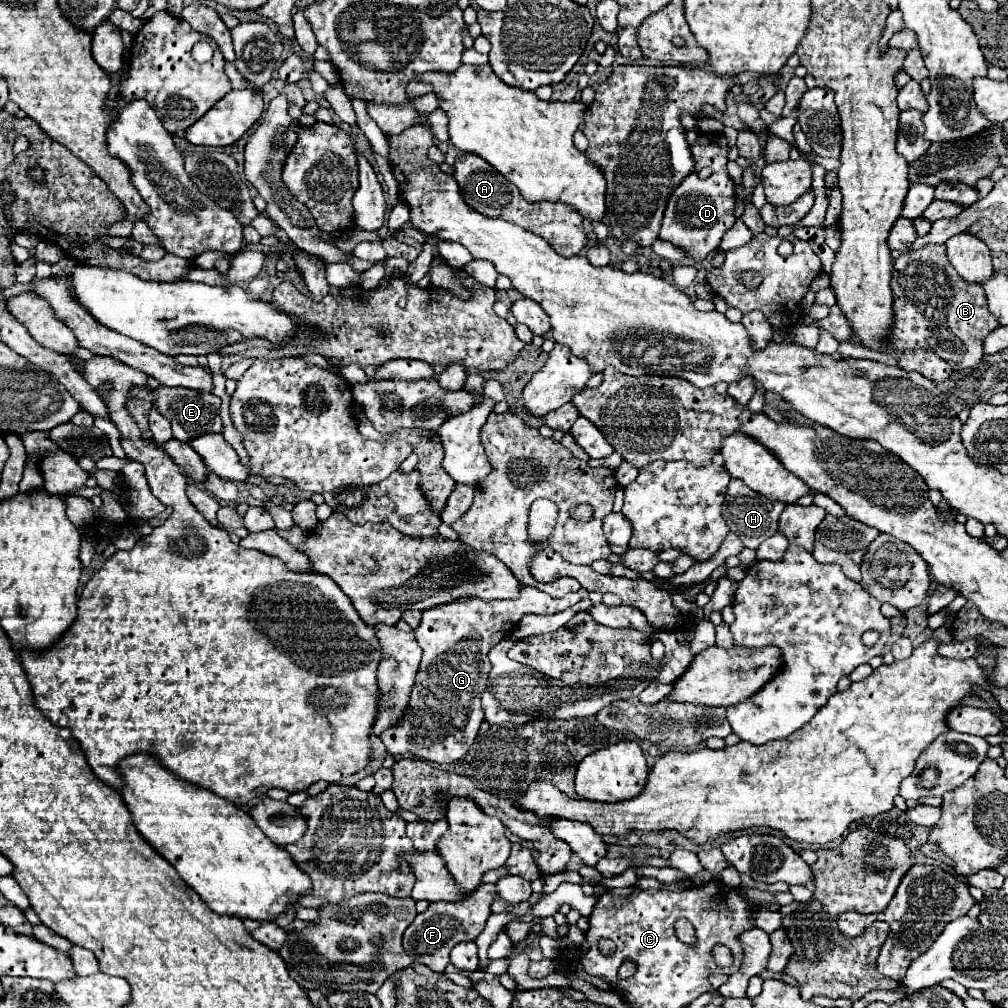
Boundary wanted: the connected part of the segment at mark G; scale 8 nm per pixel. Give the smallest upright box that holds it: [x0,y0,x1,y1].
[381,584,579,764]

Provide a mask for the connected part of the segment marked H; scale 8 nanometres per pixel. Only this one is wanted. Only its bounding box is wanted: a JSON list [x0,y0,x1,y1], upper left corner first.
[721,478,785,548]

